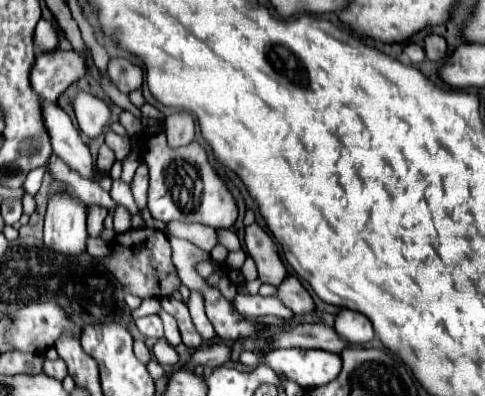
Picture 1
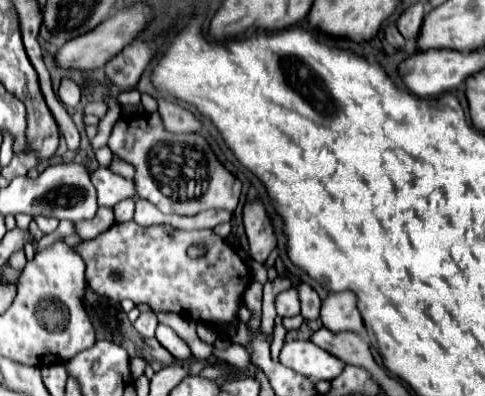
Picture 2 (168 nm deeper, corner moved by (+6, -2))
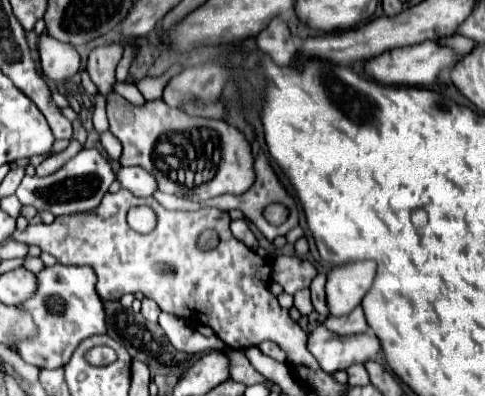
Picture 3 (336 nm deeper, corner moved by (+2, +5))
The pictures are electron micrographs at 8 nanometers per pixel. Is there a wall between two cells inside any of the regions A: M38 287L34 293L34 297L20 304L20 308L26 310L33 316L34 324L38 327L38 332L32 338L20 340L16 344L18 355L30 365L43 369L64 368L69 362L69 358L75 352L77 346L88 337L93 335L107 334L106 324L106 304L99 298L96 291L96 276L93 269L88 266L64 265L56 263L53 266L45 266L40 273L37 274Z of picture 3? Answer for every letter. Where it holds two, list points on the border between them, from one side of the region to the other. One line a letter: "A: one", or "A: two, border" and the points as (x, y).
A: one

